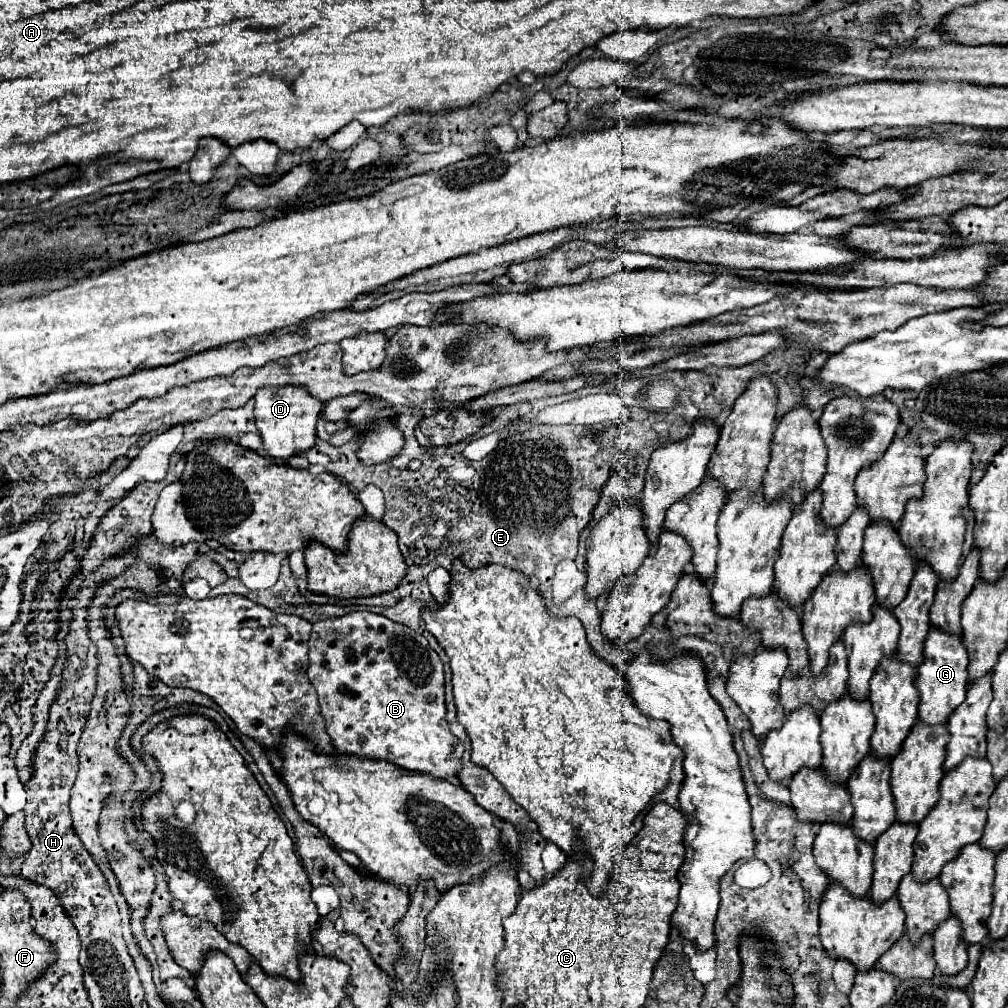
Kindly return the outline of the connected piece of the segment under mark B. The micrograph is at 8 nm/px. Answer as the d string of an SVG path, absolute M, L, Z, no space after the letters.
M366 610L348 612L338 618L326 616L314 622L308 640L308 678L318 692L326 730L338 752L386 760L404 770L428 772L446 780L458 774L464 748L446 722L444 668L420 632Z

